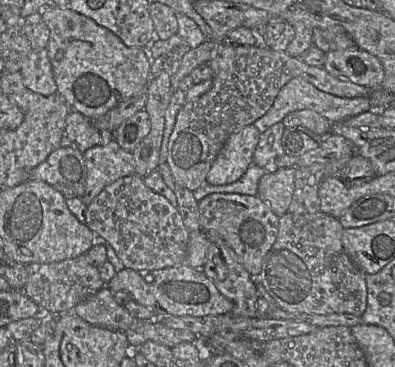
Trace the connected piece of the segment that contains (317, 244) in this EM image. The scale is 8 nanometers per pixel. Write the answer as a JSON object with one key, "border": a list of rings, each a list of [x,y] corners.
{"border":[[[287,211],[282,217],[279,218],[279,230],[276,241],[264,258],[259,277],[261,278],[263,286],[268,294],[274,299],[281,309],[291,313],[306,313],[316,315],[351,314],[357,317],[361,317],[363,315],[367,306],[367,286],[365,273],[357,268],[344,252],[341,240],[343,230],[344,228],[337,218],[324,214],[321,211],[314,214],[292,214]]]}

